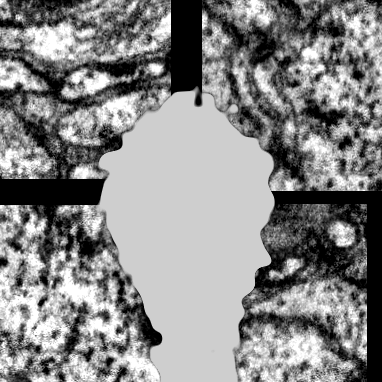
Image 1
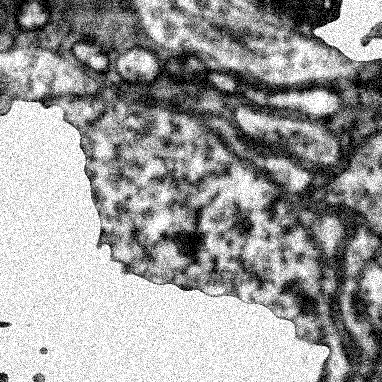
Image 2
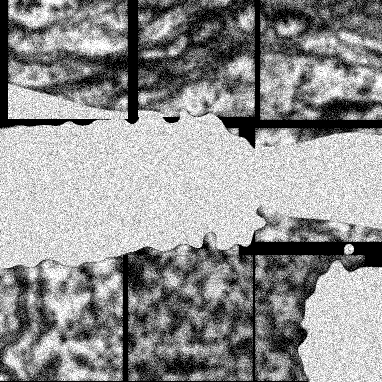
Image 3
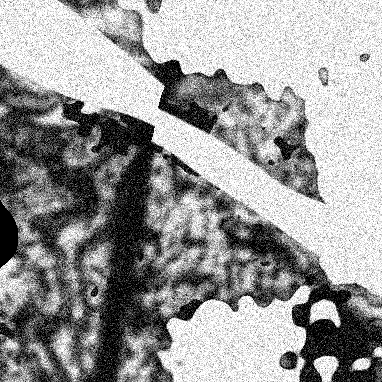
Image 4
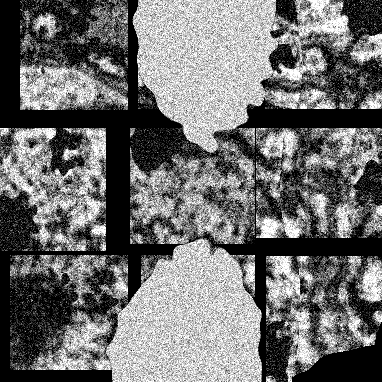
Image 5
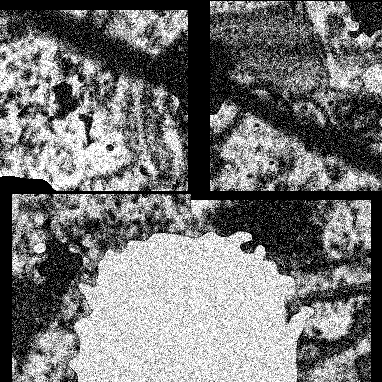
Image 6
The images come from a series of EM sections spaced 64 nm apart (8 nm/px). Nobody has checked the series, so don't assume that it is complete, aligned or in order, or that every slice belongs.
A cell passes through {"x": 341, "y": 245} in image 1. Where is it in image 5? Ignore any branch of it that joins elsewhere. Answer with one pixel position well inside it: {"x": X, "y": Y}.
{"x": 47, "y": 25}

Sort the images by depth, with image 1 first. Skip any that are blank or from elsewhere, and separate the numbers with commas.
1, 6, 5, 2, 4, 3

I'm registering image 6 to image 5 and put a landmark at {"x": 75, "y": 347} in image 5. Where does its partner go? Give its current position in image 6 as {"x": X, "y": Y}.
{"x": 70, "y": 338}

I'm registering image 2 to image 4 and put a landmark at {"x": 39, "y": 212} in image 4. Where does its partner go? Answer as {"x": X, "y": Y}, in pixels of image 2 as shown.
{"x": 363, "y": 203}

